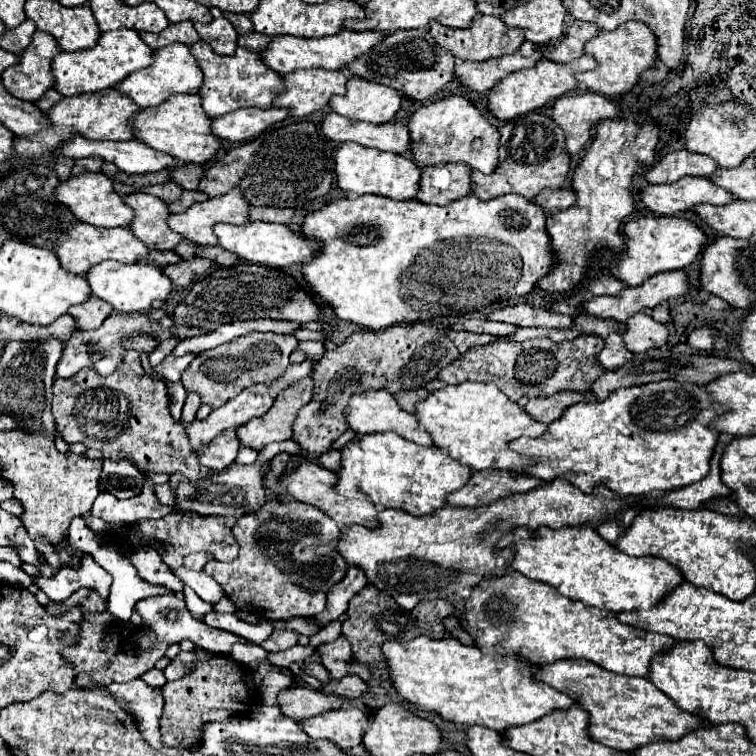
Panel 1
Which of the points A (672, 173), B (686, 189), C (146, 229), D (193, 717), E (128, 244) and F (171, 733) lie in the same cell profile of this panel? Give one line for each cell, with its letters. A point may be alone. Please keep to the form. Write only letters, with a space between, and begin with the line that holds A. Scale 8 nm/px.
A
B
C
D F
E

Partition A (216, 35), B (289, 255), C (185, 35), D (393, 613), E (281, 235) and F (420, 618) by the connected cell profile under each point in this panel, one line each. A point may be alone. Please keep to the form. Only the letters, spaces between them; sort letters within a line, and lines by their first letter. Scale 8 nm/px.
A
B E
C
D F

